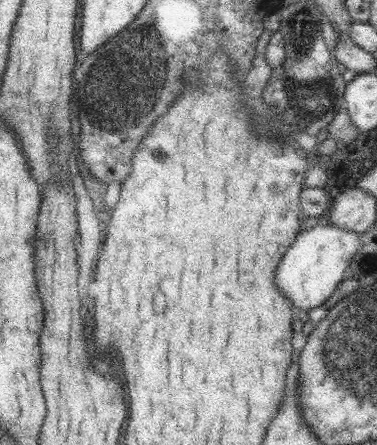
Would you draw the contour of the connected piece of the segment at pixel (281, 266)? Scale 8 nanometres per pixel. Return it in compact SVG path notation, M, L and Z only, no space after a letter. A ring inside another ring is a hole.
M324 222L312 228L304 228L296 234L292 245L280 258L274 270L274 283L278 291L292 301L293 310L309 311L324 304L338 282L346 277L346 268L354 254L360 249L360 235Z

